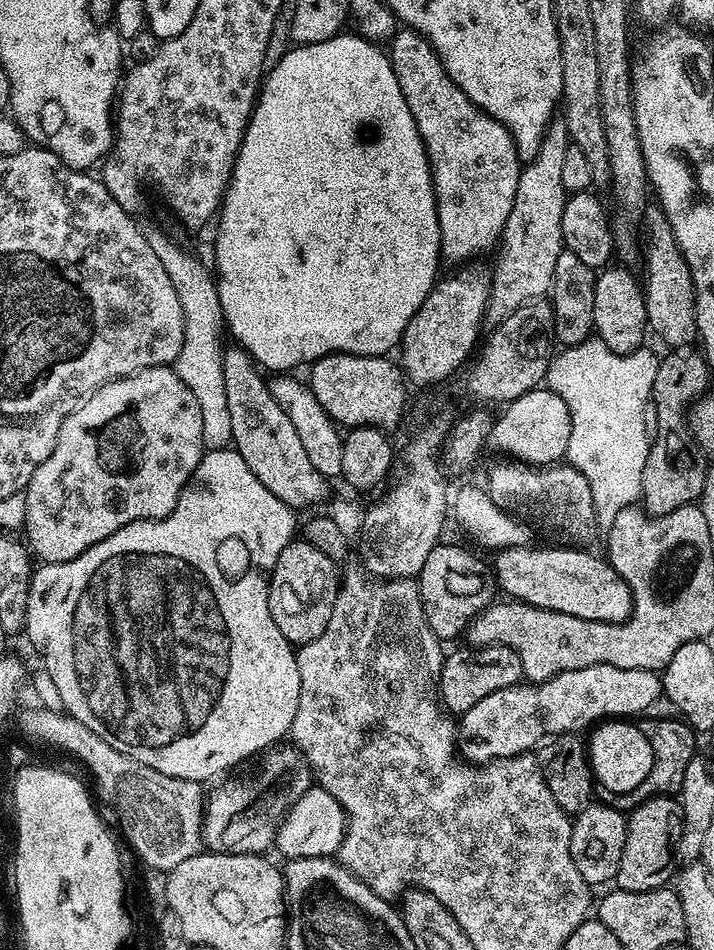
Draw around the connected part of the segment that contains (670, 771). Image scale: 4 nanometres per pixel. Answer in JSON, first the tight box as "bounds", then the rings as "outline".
{"bounds":[598,719,697,813],"outline":[[[641,719],[638,724],[642,734],[646,734],[646,742],[652,747],[652,769],[650,774],[638,786],[629,792],[605,792],[598,796],[599,803],[608,804],[611,808],[617,808],[622,813],[629,813],[642,802],[649,800],[651,796],[672,796],[679,793],[682,786],[682,778],[686,778],[686,766],[690,766],[692,757],[697,755],[697,733],[683,719],[656,720]]]}

